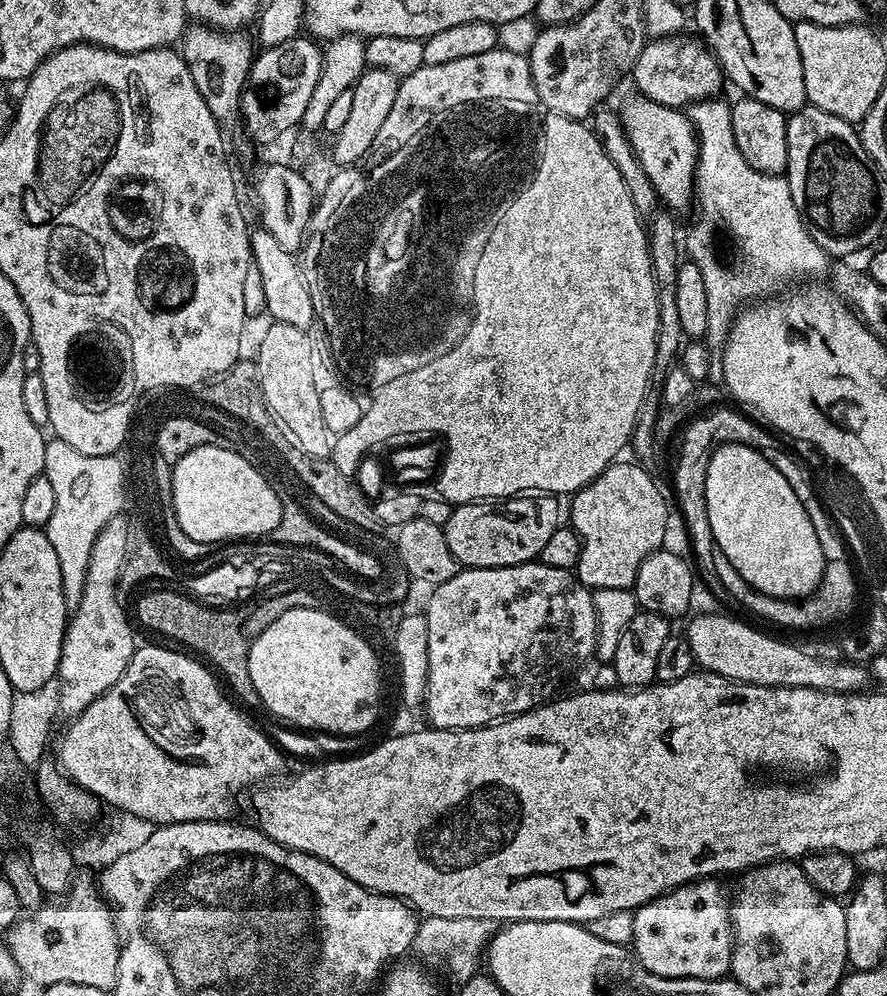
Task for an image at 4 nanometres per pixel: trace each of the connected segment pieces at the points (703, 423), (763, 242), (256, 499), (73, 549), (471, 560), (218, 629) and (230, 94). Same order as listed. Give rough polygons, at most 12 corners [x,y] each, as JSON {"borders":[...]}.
{"borders":[[[716,408],[688,424],[672,472],[696,555],[718,585],[706,514],[706,466],[721,444],[765,450],[778,441],[747,411]],[[732,104],[687,109],[695,199],[766,275],[827,273],[783,175],[734,142]],[[232,448],[172,466],[179,526],[211,546],[264,538],[284,509]],[[52,438],[42,474],[54,489],[46,531],[75,610],[94,538],[121,515],[116,454]],[[552,494],[453,507],[464,568],[535,561],[561,527]],[[148,592],[138,624],[177,640],[256,700],[241,617],[180,592]],[[196,22],[182,55],[210,114],[237,119],[254,51]]]}

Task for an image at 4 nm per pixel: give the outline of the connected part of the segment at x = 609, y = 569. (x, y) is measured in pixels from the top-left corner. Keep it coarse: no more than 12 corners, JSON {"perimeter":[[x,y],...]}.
{"perimeter":[[643,463],[571,497],[574,572],[631,589],[665,547],[668,504]]}

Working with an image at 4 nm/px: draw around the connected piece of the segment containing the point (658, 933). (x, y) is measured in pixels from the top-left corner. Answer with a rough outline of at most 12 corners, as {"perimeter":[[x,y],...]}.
{"perimeter":[[716,878],[635,909],[631,951],[675,980],[732,970]]}

